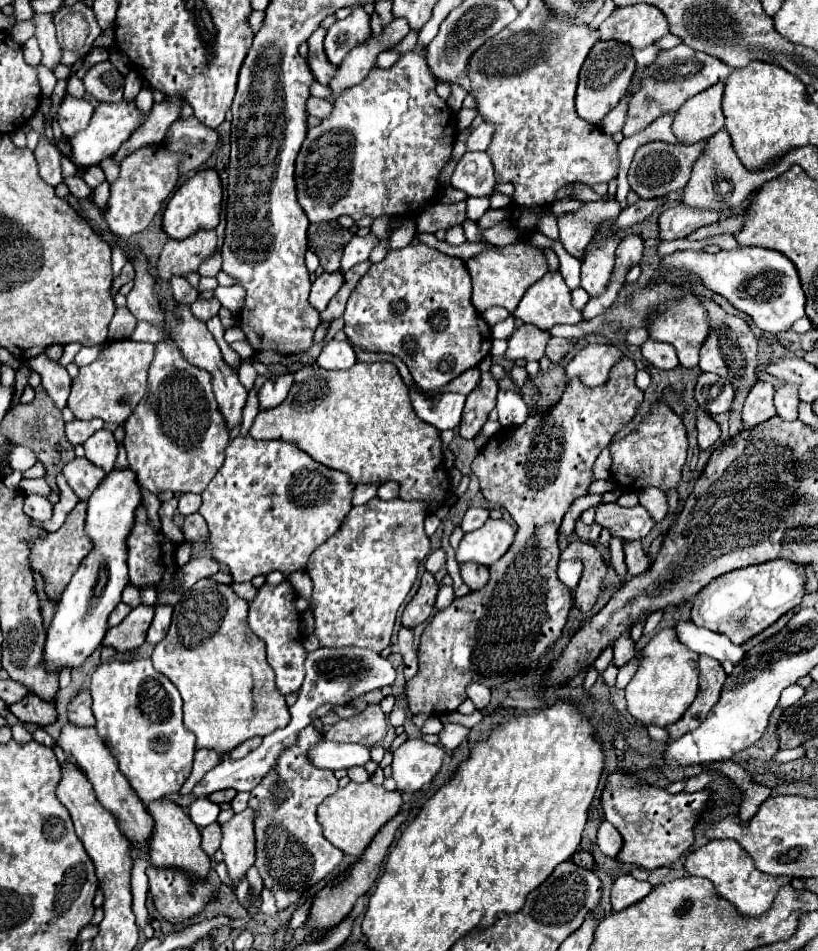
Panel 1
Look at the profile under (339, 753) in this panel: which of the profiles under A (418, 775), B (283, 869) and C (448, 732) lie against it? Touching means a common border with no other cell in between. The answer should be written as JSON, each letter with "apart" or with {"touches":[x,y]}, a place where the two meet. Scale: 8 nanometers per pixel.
{"A":"apart","B":{"touches":[312,761]},"C":"apart"}

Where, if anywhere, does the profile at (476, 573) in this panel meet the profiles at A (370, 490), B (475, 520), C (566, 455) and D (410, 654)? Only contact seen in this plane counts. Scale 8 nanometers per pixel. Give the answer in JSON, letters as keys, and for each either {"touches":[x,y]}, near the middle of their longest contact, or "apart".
{"A":"apart","B":"apart","C":{"touches":[486,583]},"D":"apart"}

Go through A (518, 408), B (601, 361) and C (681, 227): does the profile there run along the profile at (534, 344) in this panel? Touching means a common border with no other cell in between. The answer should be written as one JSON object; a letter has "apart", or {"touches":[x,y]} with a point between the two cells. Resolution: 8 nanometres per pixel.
{"A":"apart","B":"apart","C":"apart"}

